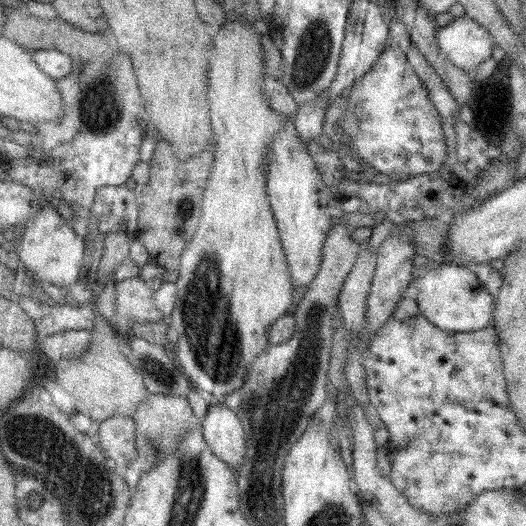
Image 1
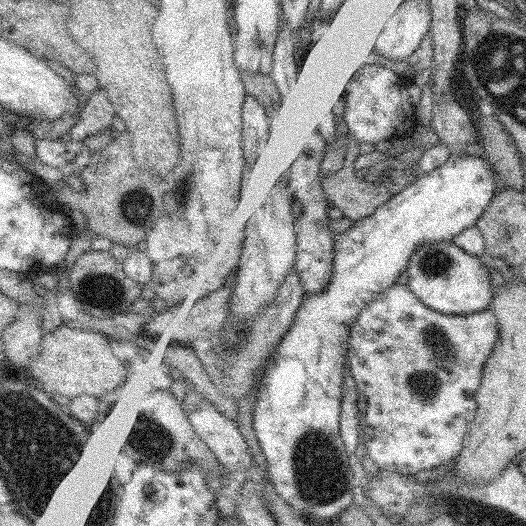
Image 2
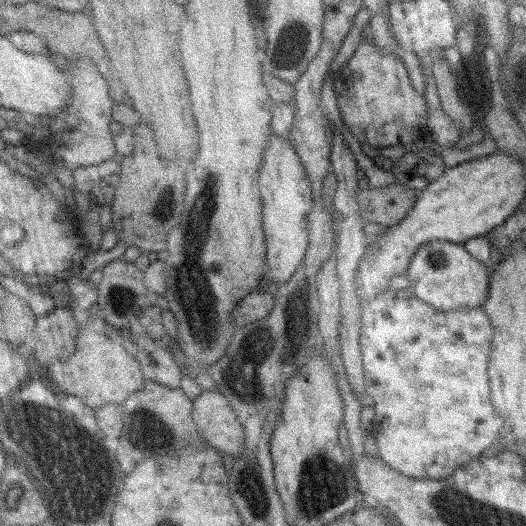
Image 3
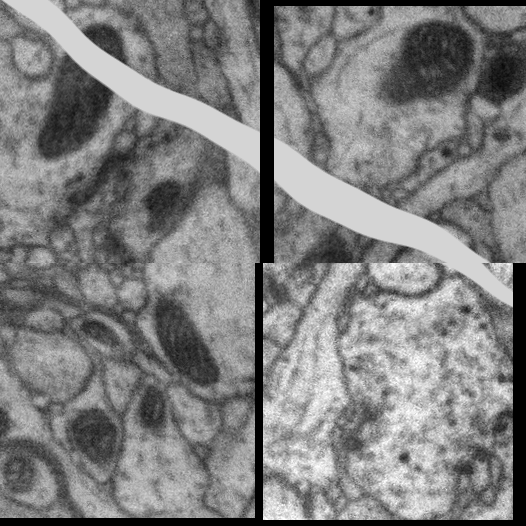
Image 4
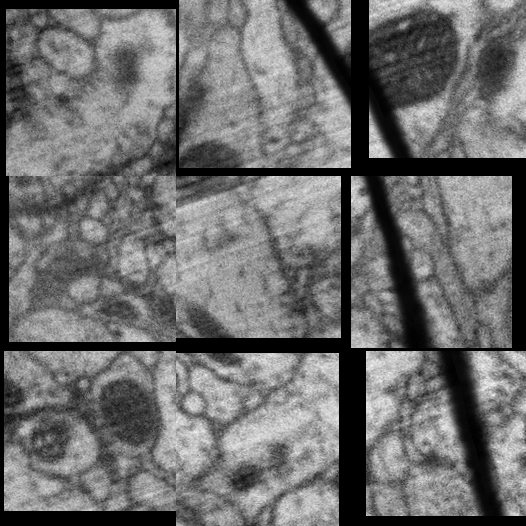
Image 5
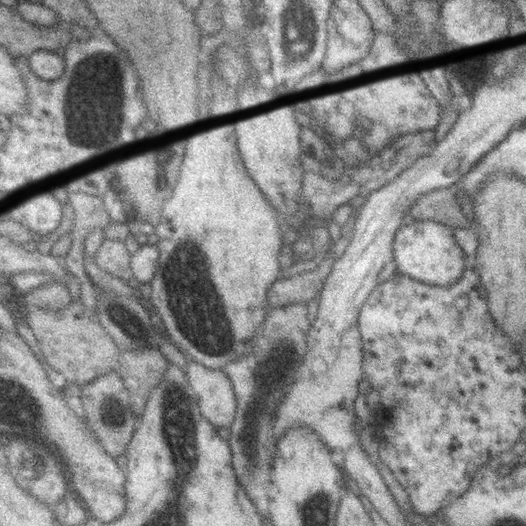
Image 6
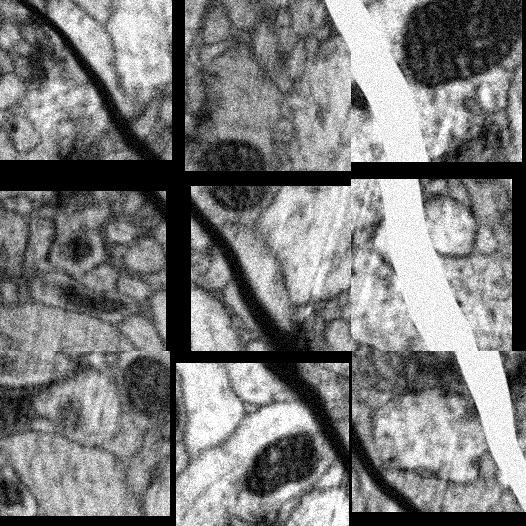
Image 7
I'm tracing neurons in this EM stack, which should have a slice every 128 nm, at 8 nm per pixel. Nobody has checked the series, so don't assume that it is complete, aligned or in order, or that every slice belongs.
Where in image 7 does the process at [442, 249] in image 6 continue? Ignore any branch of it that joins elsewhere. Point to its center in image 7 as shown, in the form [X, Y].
[449, 228]

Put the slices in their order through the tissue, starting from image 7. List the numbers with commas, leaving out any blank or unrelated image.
7, 5, 4, 6, 1, 3, 2

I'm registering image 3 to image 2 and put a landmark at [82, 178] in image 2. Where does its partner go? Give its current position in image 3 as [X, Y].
[110, 190]

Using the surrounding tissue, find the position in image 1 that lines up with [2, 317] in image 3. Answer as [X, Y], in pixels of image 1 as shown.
[14, 333]

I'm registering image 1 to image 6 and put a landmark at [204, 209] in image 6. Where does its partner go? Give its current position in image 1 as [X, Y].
[226, 249]

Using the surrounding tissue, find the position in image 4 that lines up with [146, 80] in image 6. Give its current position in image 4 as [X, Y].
[142, 56]

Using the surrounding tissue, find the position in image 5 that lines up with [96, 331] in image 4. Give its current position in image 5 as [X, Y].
[130, 312]

